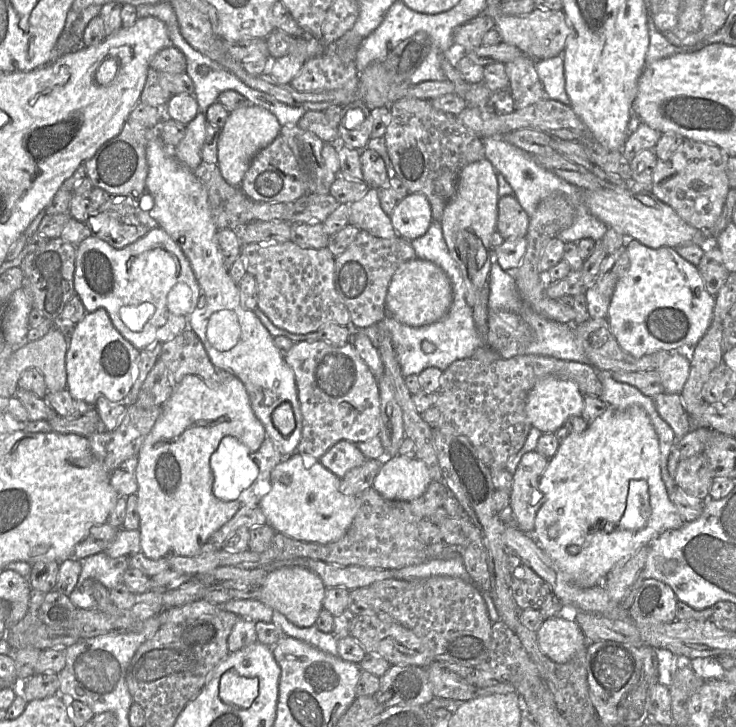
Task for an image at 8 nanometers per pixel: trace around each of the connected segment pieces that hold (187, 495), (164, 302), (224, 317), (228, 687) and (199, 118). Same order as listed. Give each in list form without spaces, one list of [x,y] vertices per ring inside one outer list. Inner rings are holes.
[[[197,375],[184,376],[163,404],[161,414],[146,436],[137,456],[136,496],[140,516],[140,544],[141,553],[147,558],[158,560],[168,555],[195,555],[241,507],[239,500],[223,501],[215,497],[212,491],[214,477],[210,457],[225,436],[235,437],[247,446],[250,452],[259,450],[267,438],[263,425],[253,412],[244,384],[236,376],[220,384],[207,383]]]
[[[159,226],[121,249],[94,235],[84,239],[76,246],[74,289],[86,312],[105,309],[115,328],[139,351],[186,330],[201,295],[189,260]]]
[[[218,310],[210,316],[206,334],[215,349],[228,351],[240,339],[241,328],[236,315],[231,310]]]
[[[228,671],[219,682],[219,698],[227,705],[247,709],[258,696],[258,684],[257,678],[246,678],[235,671]]]
[[[198,112],[195,118],[186,125],[186,133],[183,139],[174,149],[174,157],[190,170],[195,170],[202,162],[201,150],[205,140],[205,126],[207,120],[202,112]]]

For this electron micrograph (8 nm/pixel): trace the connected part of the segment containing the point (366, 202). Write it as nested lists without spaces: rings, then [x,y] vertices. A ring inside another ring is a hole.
[[[369,187],[366,193],[350,204],[349,223],[373,236],[392,239],[398,236],[391,218],[384,212],[379,199],[379,190]]]

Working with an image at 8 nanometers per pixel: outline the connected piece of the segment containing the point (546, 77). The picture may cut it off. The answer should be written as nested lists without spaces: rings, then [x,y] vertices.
[[[563,53],[547,60],[535,61],[535,70],[543,84],[546,98],[570,105],[565,90]]]

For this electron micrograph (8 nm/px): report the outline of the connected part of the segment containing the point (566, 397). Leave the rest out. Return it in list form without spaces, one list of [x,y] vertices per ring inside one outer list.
[[[545,377],[529,392],[526,415],[542,433],[555,433],[569,417],[582,416],[583,396],[576,383]]]

